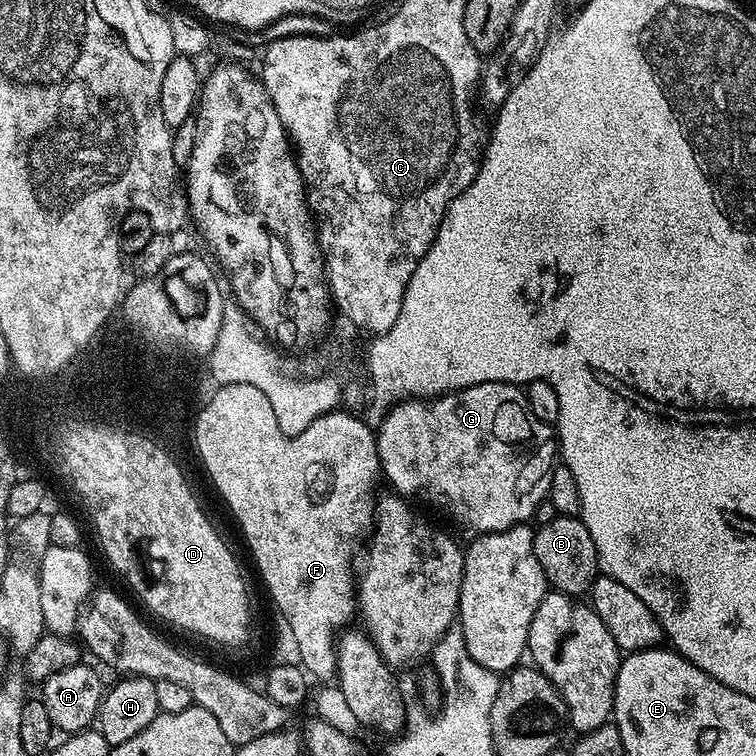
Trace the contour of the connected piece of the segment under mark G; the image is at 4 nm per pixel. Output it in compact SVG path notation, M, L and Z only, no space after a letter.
M486 382L475 384L469 388L461 388L458 392L450 392L443 396L429 399L425 402L420 398L404 398L393 403L387 409L384 416L384 425L375 429L376 445L378 446L378 458L383 479L392 483L391 491L404 498L412 498L415 492L424 492L424 496L432 504L445 508L454 519L468 528L473 528L473 533L501 532L511 528L513 524L523 524L532 520L534 510L546 499L552 470L558 460L558 436L553 425L539 421L534 416L528 405L528 397L523 387L515 384L500 384L498 382Z

